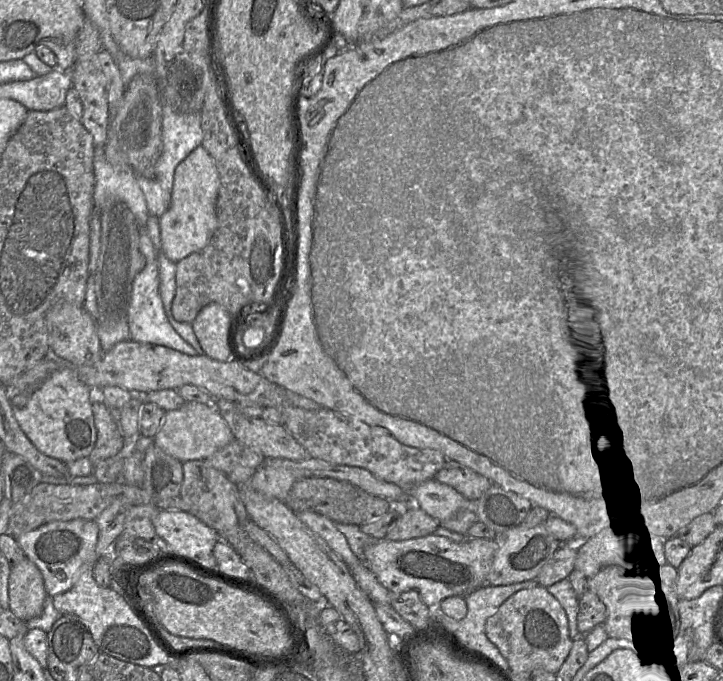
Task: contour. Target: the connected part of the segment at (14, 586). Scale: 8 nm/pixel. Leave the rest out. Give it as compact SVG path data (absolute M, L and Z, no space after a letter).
M28 558L11 567L9 576L9 609L23 622L43 612L47 597L39 568Z

